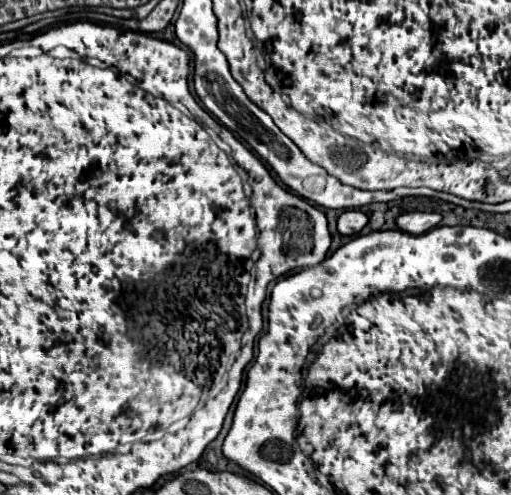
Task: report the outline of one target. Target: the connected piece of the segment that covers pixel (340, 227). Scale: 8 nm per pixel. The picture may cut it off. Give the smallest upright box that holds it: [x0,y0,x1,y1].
[337,211,367,235]

